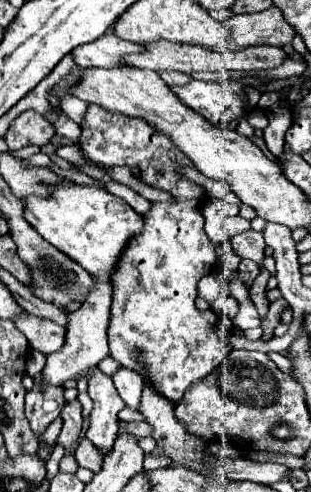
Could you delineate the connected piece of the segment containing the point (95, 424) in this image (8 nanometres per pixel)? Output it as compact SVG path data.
M98 368L80 376L92 376L88 382L88 394L94 400L94 408L90 412L90 428L86 436L96 448L110 450L116 440L118 412L124 408L124 400L118 396L112 378Z

